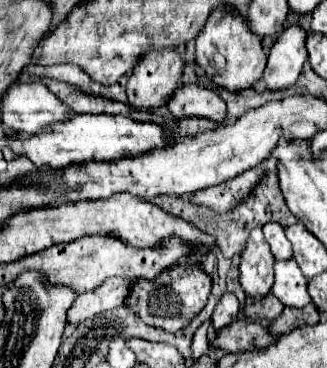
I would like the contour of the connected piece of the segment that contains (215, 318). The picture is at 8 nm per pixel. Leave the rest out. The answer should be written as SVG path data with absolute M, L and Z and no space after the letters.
M234 293L222 295L220 303L216 305L216 309L212 313L212 327L214 327L214 331L220 331L222 327L234 323L238 319L238 313L240 313L240 307L238 307L236 295Z

